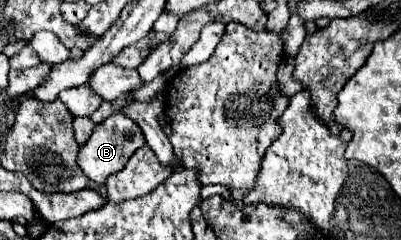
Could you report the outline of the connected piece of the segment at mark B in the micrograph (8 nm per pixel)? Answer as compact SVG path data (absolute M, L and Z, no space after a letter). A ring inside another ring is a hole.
M118 111L118 113L112 113L100 125L94 127L94 133L90 135L90 139L86 141L86 145L78 153L78 165L80 165L80 169L84 171L84 175L90 181L94 181L96 185L104 185L106 179L112 173L118 173L120 169L124 169L124 165L128 163L130 155L136 149L140 149L144 143L146 141L144 141L144 135L142 135L140 127L132 119L128 119L122 111Z

